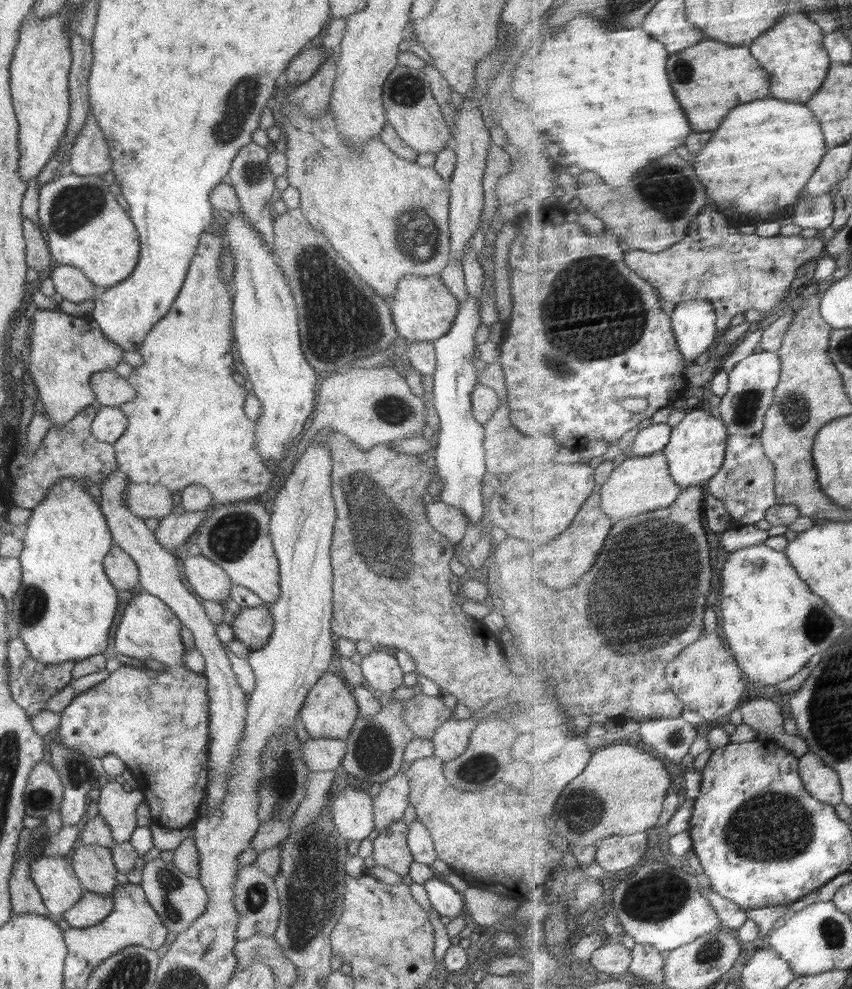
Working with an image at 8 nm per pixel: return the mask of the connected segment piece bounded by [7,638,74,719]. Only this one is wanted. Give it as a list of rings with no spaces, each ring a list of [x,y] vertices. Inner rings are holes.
[[[19,638],[9,640],[7,657],[9,660],[9,687],[11,696],[14,702],[18,703],[25,710],[29,719],[44,711],[46,704],[48,704],[48,699],[52,695],[59,693],[63,687],[68,685],[70,680],[72,680],[70,670],[74,662],[62,662],[62,664],[54,664],[54,666],[40,664],[40,662],[36,662],[36,660],[28,654],[26,646],[24,646]]]

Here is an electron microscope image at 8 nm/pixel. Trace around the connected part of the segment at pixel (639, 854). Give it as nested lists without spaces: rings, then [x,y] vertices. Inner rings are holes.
[[[642,832],[632,835],[616,835],[607,838],[599,847],[597,862],[608,873],[620,872],[640,864],[650,848],[650,834]]]

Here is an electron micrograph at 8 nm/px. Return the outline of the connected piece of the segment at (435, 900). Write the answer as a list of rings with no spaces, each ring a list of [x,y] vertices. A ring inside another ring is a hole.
[[[442,877],[428,879],[423,885],[433,909],[441,916],[448,916],[451,919],[462,915],[465,910],[462,893],[448,885]]]

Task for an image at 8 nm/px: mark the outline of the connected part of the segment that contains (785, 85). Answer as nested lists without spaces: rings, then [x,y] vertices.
[[[806,13],[786,14],[780,24],[768,30],[760,40],[752,44],[752,52],[768,72],[774,76],[771,94],[782,100],[807,103],[823,88],[831,70],[830,56],[825,46],[827,33]]]

